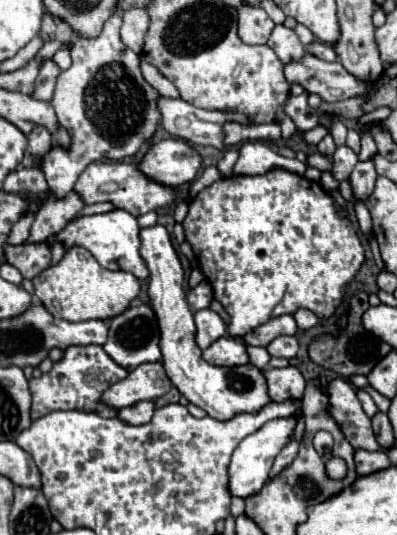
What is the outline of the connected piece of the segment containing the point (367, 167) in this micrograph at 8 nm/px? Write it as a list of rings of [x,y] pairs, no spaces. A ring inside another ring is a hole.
[[[366,159],[366,161],[358,161],[358,165],[354,167],[352,175],[350,175],[350,185],[354,191],[354,197],[364,201],[372,189],[374,189],[374,181],[376,181],[376,169],[374,169],[374,159]]]

